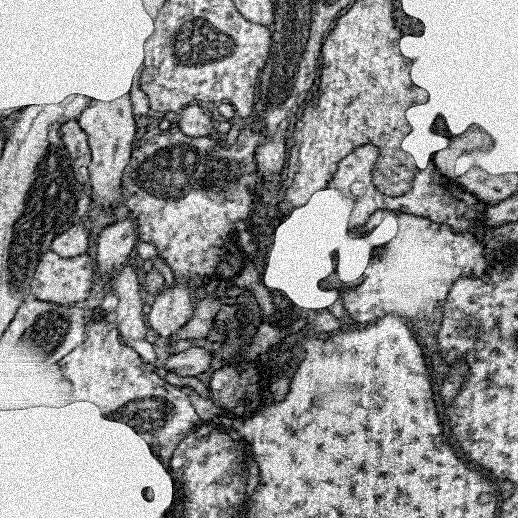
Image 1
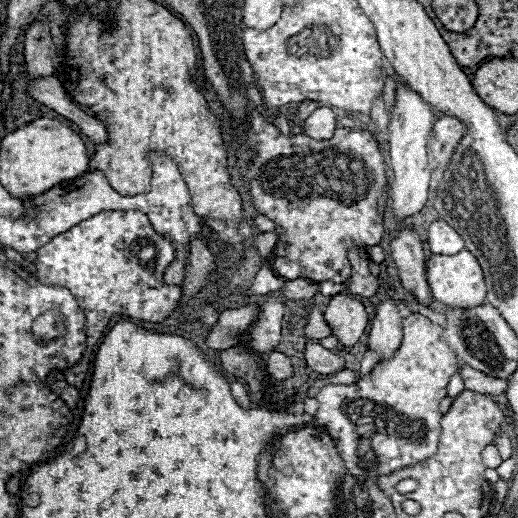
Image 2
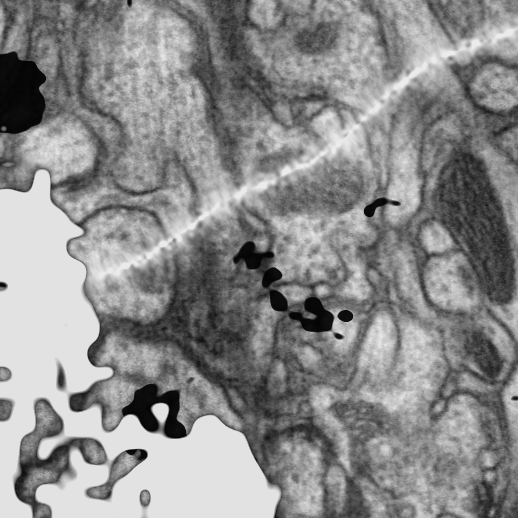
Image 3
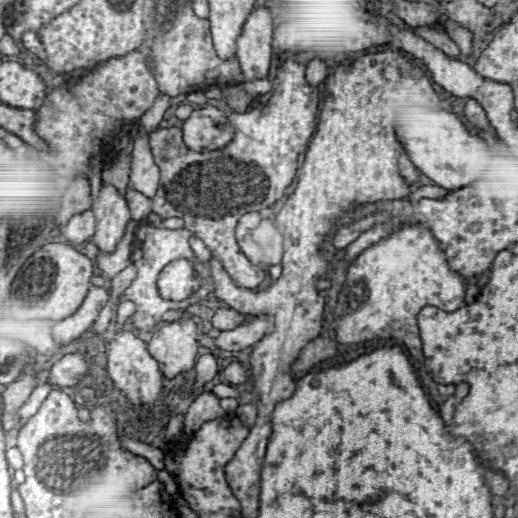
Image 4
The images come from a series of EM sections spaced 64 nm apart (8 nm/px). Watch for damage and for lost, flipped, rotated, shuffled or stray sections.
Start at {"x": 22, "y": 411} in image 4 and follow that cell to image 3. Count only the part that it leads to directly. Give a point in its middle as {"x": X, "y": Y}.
{"x": 497, "y": 438}

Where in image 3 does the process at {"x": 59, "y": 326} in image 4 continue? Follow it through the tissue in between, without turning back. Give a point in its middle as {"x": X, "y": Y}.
{"x": 407, "y": 275}

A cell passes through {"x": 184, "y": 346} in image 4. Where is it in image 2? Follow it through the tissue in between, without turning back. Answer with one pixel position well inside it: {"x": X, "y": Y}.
{"x": 345, "y": 316}

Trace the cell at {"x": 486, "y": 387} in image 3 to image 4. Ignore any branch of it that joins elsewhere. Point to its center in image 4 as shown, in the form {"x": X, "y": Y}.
{"x": 66, "y": 373}

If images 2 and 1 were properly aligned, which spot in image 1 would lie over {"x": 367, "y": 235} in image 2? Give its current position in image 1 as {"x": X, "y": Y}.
{"x": 150, "y": 235}

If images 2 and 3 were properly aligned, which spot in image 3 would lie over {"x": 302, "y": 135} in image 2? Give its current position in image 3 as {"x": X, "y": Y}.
{"x": 308, "y": 133}

